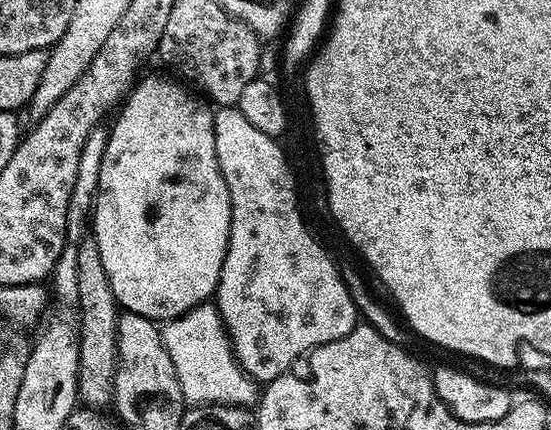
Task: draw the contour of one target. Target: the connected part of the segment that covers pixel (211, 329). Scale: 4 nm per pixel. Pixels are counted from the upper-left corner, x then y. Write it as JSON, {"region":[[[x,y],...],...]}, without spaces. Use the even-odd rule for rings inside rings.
{"region":[[[211,302],[199,303],[177,319],[163,324],[162,334],[166,353],[174,361],[185,404],[211,405],[223,403],[226,407],[248,407],[258,399],[258,384],[240,367],[232,352],[232,341],[220,316],[220,310]]]}

